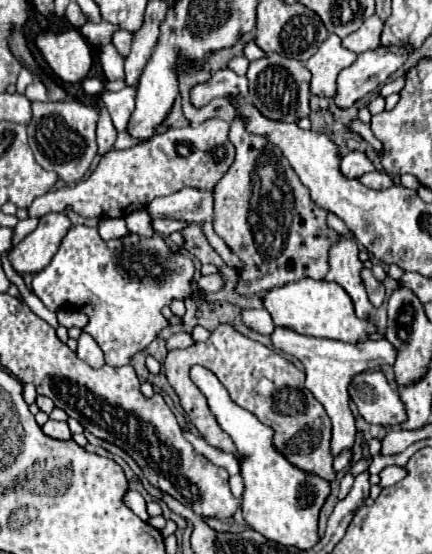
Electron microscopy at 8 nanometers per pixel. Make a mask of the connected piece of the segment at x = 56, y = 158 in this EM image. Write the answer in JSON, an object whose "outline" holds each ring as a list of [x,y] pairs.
{"outline":[[[75,100],[33,102],[33,118],[27,126],[27,134],[37,164],[45,170],[55,172],[67,184],[79,182],[87,174],[97,154],[97,142],[95,142],[97,122],[99,122],[99,112]]]}

